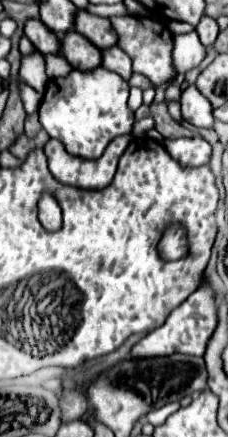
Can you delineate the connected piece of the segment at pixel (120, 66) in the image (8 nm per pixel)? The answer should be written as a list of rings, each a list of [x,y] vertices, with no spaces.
[[[119,46],[103,52],[103,66],[107,70],[111,70],[111,72],[117,72],[125,82],[129,82],[129,78],[133,76],[131,58]]]

